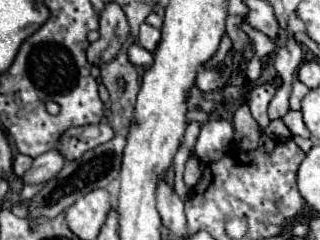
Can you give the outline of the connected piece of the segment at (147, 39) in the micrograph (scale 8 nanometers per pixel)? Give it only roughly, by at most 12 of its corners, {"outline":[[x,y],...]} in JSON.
{"outline":[[149,23],[141,25],[139,45],[153,51],[161,31]]}

